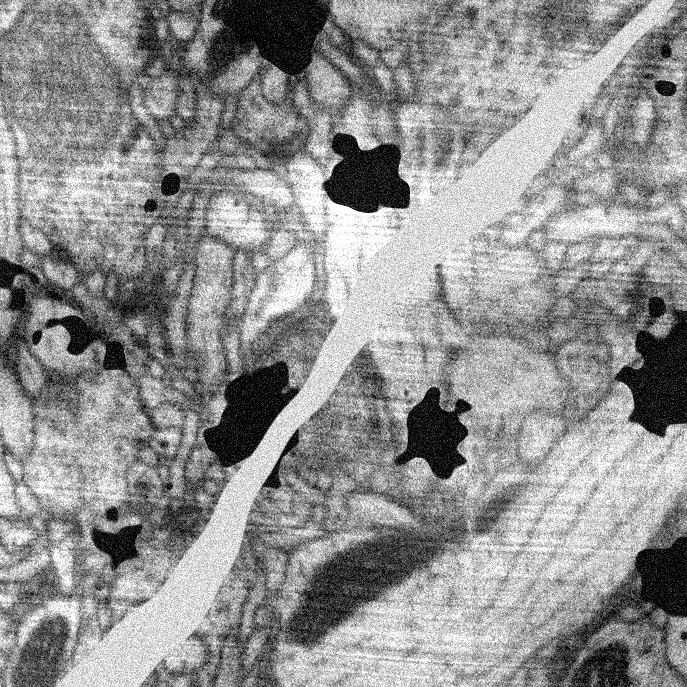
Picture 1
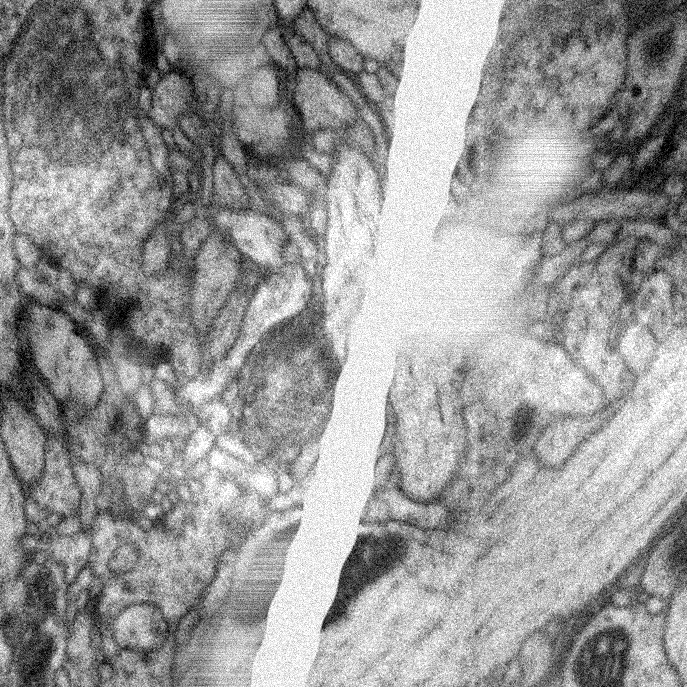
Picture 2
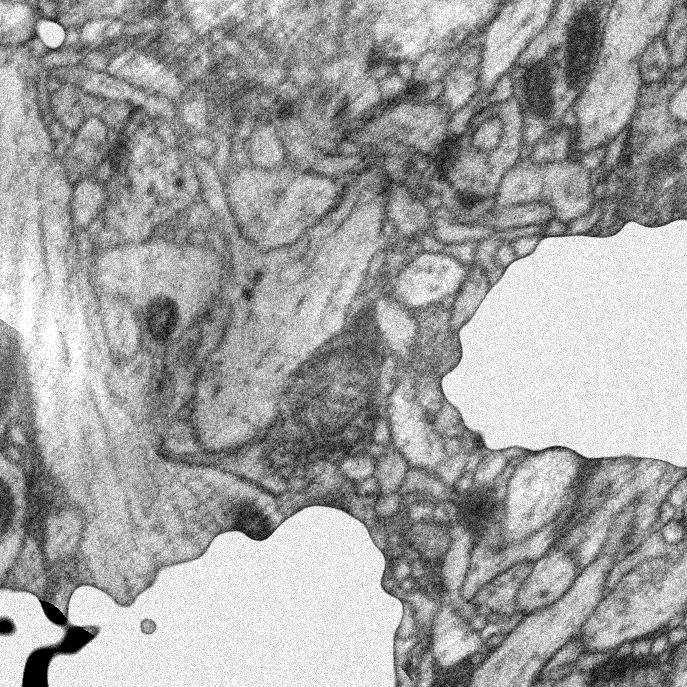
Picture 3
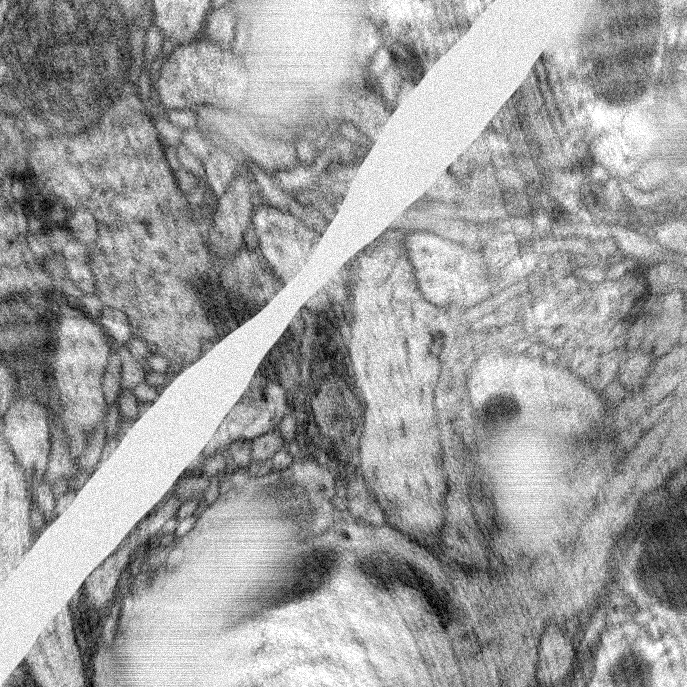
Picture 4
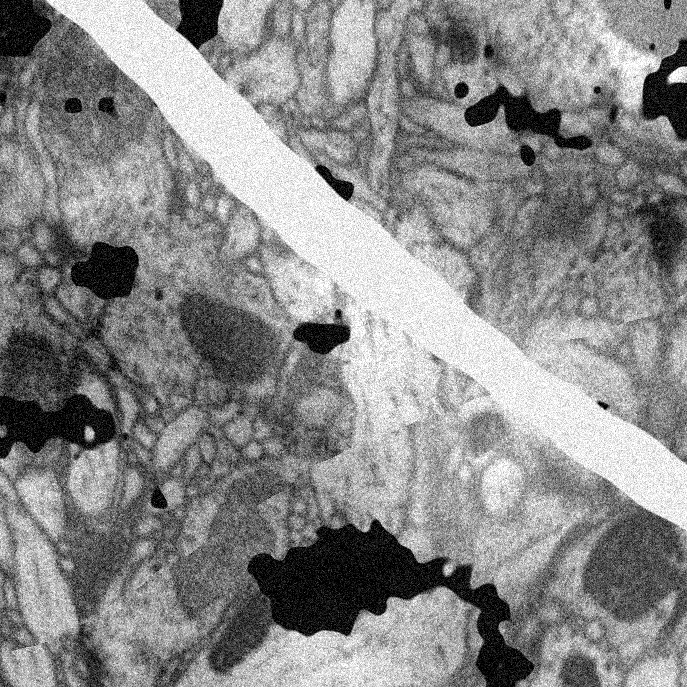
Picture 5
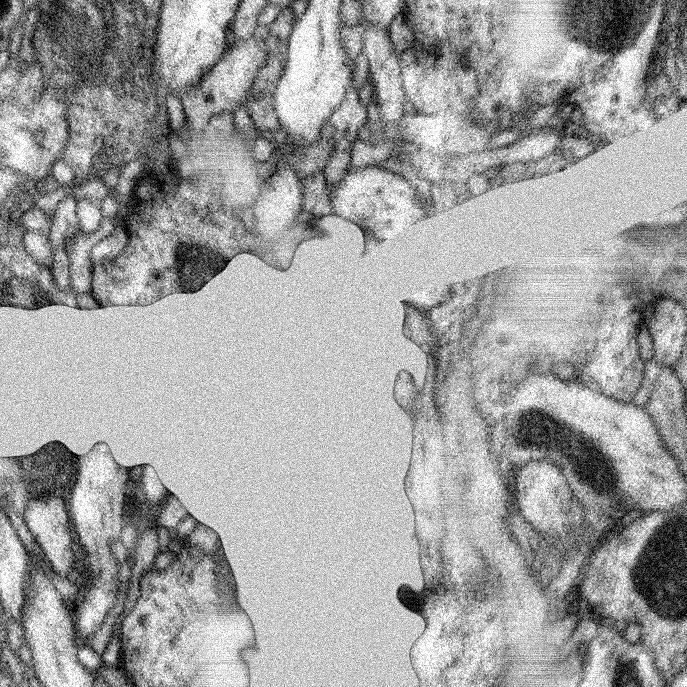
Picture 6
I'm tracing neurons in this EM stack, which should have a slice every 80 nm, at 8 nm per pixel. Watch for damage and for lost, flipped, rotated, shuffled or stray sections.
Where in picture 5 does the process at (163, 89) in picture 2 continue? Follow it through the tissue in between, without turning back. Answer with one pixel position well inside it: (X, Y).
(271, 74)

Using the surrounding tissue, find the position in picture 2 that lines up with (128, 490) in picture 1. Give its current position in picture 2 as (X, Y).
(127, 498)

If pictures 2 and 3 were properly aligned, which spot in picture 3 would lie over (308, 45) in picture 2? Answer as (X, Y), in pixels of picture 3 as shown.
(466, 79)

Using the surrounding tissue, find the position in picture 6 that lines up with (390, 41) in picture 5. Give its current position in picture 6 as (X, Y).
(355, 57)

